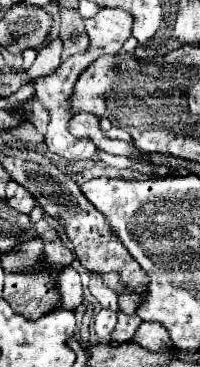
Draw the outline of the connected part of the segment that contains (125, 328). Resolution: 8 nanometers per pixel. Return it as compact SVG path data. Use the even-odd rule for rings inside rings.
M113 308L113 312L117 312L117 326L115 326L111 338L113 338L113 340L131 340L131 336L135 334L135 330L137 330L139 324L141 324L141 318L139 318L137 314L127 316L127 314L123 314L119 308Z

